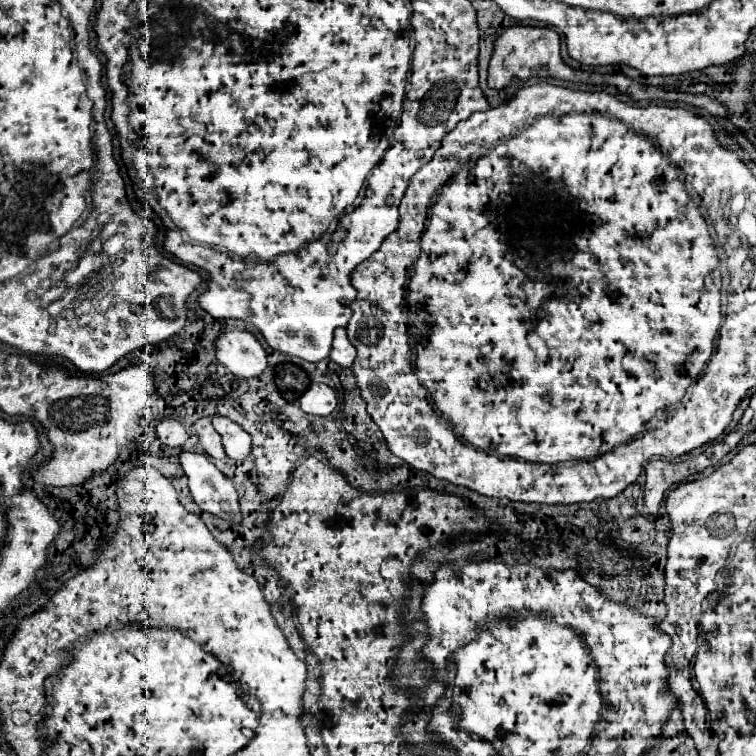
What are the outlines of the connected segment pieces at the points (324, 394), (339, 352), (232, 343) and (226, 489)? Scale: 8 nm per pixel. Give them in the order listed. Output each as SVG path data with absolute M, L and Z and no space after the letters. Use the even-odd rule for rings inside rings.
M311 384L301 396L301 410L313 416L329 416L337 406L335 390L327 384Z
M337 328L335 340L333 340L333 350L331 350L329 358L343 368L351 368L351 364L355 362L355 356L357 356L357 352L355 352L355 346L347 340L347 330Z
M231 328L219 336L217 360L241 378L259 376L267 368L267 352L251 332L241 328Z
M183 450L179 460L197 506L223 520L239 522L239 498L233 482L205 454Z

